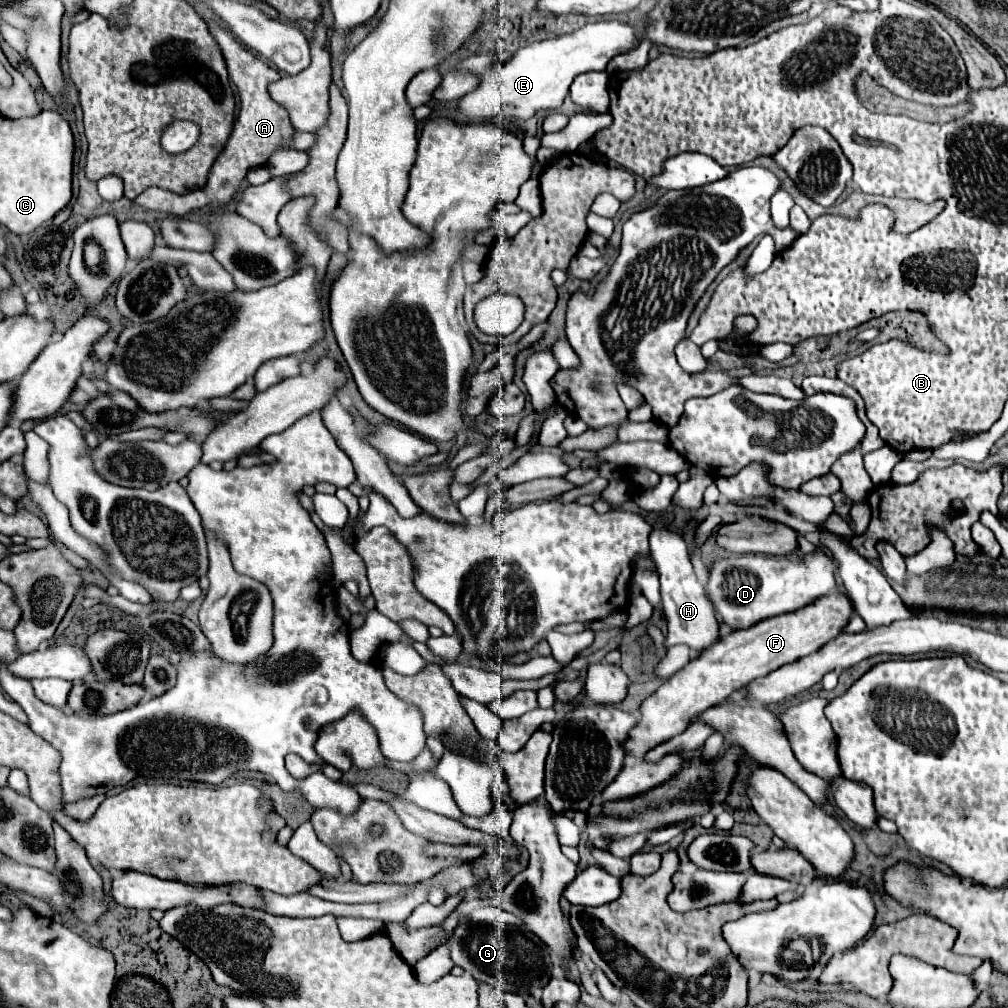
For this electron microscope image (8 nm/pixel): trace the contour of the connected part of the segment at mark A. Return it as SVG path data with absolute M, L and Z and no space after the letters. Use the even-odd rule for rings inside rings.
M210 26L210 32L218 40L218 44L222 46L222 54L224 54L226 64L228 64L230 80L236 84L238 94L240 94L240 112L238 112L238 118L234 124L234 132L232 132L226 148L222 150L222 154L214 162L214 166L210 170L208 184L204 188L198 188L198 190L188 192L184 196L178 196L178 194L162 190L162 188L148 188L138 198L132 200L134 208L150 210L150 212L158 212L164 216L174 216L174 218L184 218L192 212L206 208L206 206L224 208L234 200L248 170L264 166L266 158L270 158L270 154L274 154L278 150L288 150L292 144L292 136L296 130L290 122L290 116L286 114L286 108L278 106L268 94L268 84L272 84L280 78L278 70L270 68L258 56L244 50L230 32L226 32L218 26Z

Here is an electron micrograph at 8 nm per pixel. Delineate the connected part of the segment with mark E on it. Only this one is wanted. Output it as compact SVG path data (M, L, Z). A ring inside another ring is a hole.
M598 20L598 22L590 22L570 34L562 34L556 38L548 38L542 42L532 42L526 48L520 48L514 58L510 62L504 64L496 64L492 72L484 74L480 80L480 86L476 90L472 90L470 94L466 94L458 106L462 108L464 120L466 122L486 122L492 120L496 116L508 116L508 118L522 118L528 120L532 118L536 112L540 110L550 110L550 108L558 108L562 106L570 84L574 82L574 78L578 74L584 72L594 72L594 70L606 70L608 62L618 56L618 54L626 54L632 48L638 46L638 38L636 38L636 30L628 24L628 22L620 22L620 20Z

